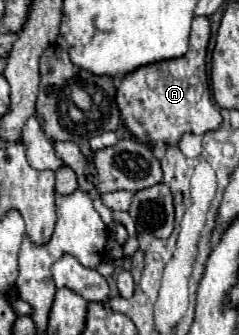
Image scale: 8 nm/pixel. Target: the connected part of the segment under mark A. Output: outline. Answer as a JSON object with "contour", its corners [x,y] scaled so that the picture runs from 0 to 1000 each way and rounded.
{"contour":[[[812,51],[795,140],[778,164],[577,200],[494,242],[485,307],[502,319],[519,373],[544,385],[561,409],[611,427],[686,421],[703,433],[736,433],[778,391],[854,403],[921,379],[929,343],[887,313],[870,224],[862,224],[870,122],[879,122],[879,57]]]}

